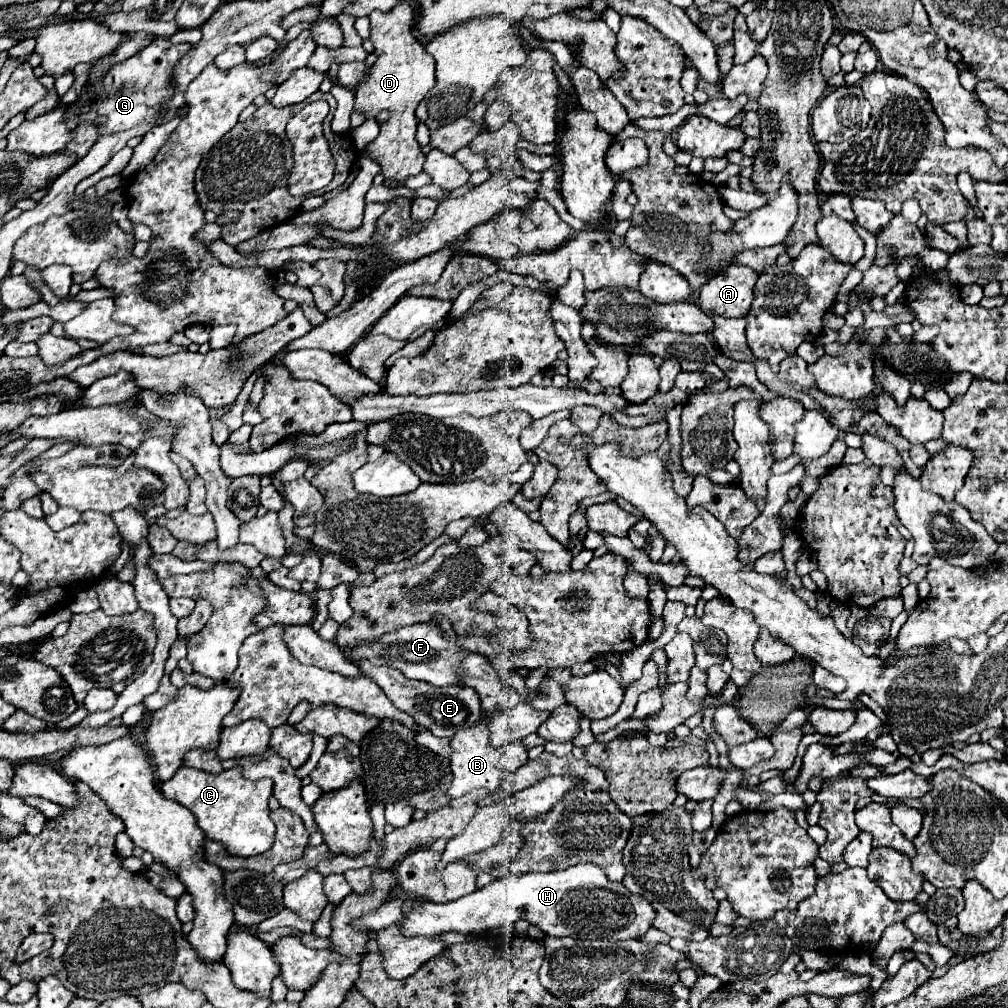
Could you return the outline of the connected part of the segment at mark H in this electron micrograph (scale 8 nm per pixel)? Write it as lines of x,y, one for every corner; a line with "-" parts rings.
586,863
552,873
506,875
502,879
494,879
482,889
476,889
472,895
464,895
444,905
430,903
428,899
408,899
404,903
404,919
400,923
400,929
410,937
436,937
448,931
482,933
494,927
510,927
514,925
514,921
524,919
552,937
606,937
618,941
642,937
652,927
654,917
656,913
644,897
630,893
622,883
612,883
600,871
600,867

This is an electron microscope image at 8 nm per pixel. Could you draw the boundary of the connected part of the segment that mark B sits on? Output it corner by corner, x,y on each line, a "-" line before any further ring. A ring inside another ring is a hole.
484,721
474,725
474,727
466,727
464,731
458,731
452,737
450,745
454,749
450,755
450,767
454,773
454,781
452,781
452,787
448,789
448,795
452,799
456,799
472,789
478,789
478,787
484,787
488,791
496,791
500,785
500,779
504,775
520,769
528,761
528,751
522,745
522,741
512,741
512,743
502,745
502,747
492,747
488,725

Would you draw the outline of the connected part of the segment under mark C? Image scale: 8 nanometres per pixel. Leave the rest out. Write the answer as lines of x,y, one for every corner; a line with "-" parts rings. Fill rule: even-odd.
180,767
180,771
176,771
176,775
162,785
162,795
188,807
206,837
224,843
232,855
254,857
274,845
276,827
268,809
268,797
272,795
270,779
248,781
242,777
240,767
222,771
218,775

